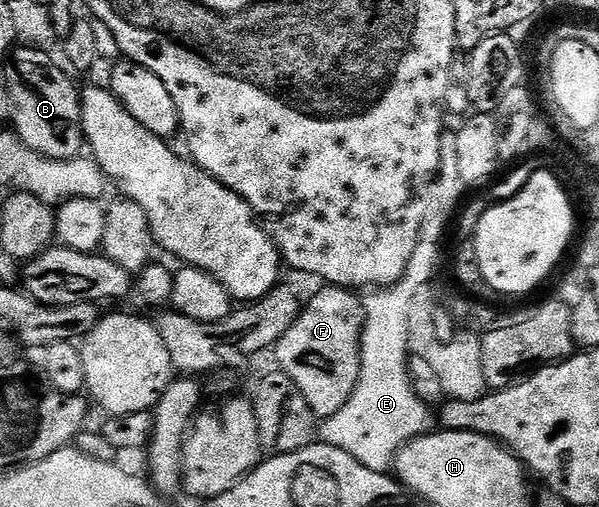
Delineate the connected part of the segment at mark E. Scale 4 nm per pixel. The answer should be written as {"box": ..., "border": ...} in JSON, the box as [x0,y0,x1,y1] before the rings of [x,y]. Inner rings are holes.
{"box":[320,289,432,473],"border":[[[376,289],[367,295],[364,299],[366,320],[362,326],[360,377],[344,409],[321,424],[320,439],[336,449],[344,449],[344,453],[356,457],[360,465],[386,473],[405,443],[431,430],[432,411],[420,397],[416,397],[408,373],[410,310],[406,307],[406,299],[382,299]]]}

